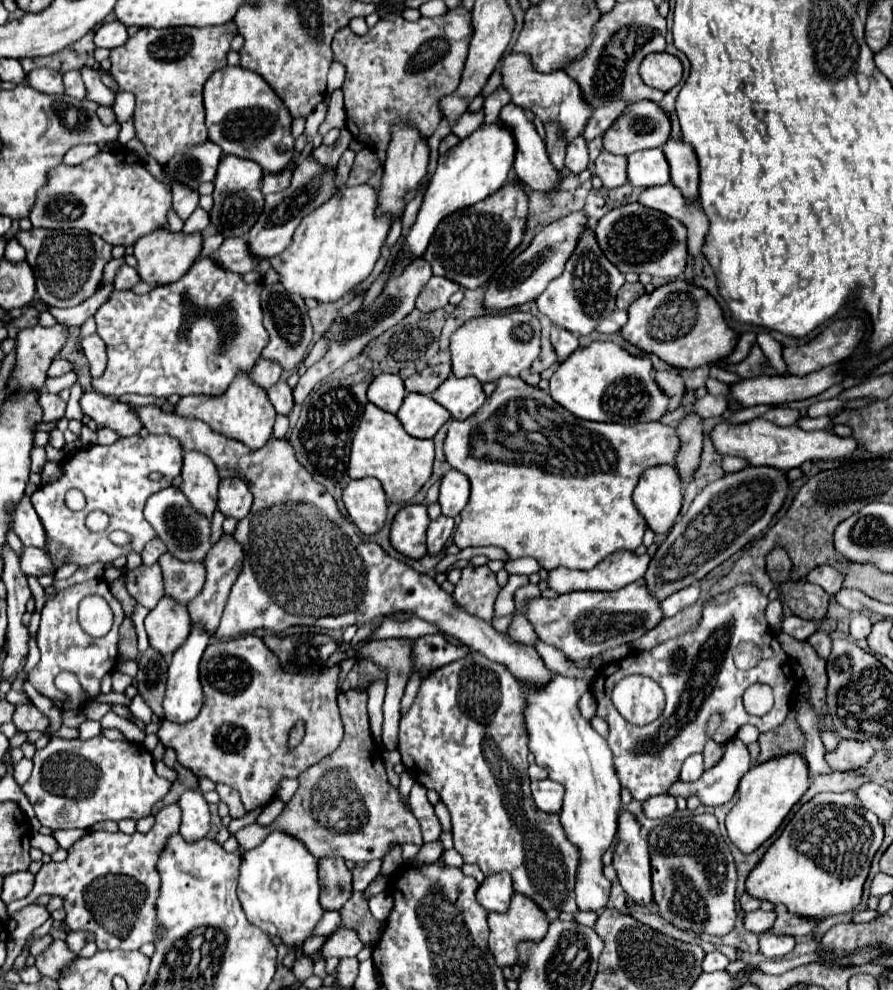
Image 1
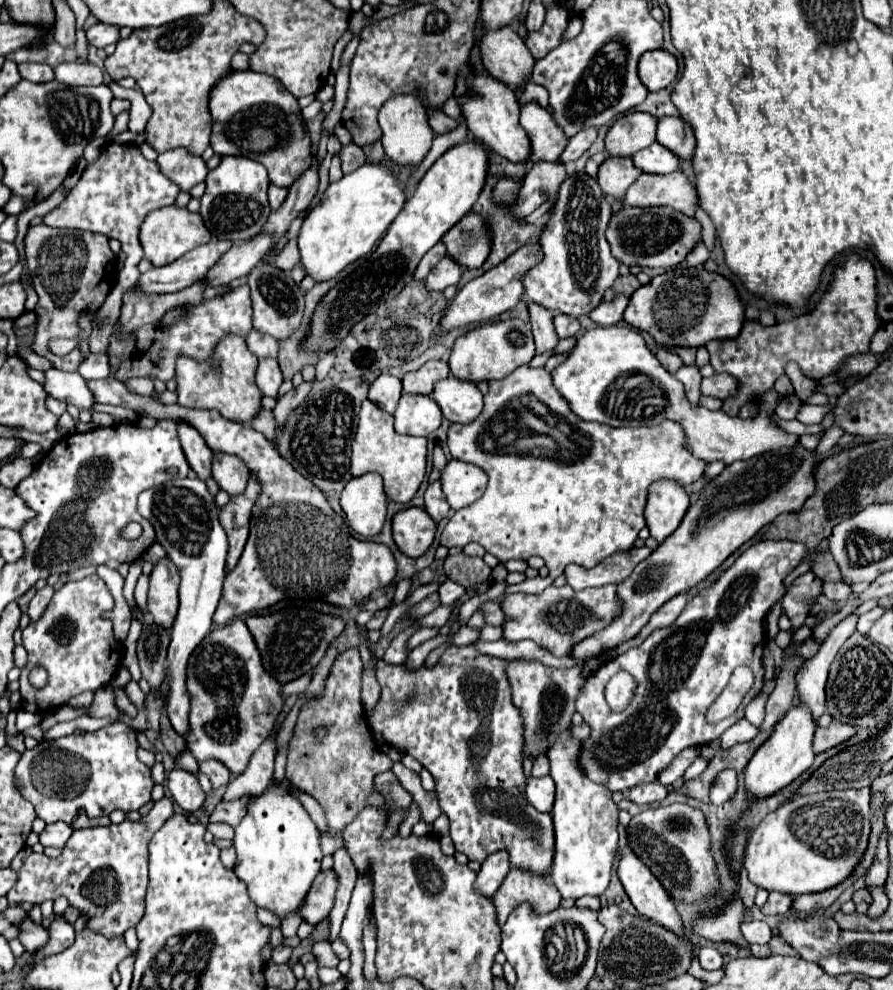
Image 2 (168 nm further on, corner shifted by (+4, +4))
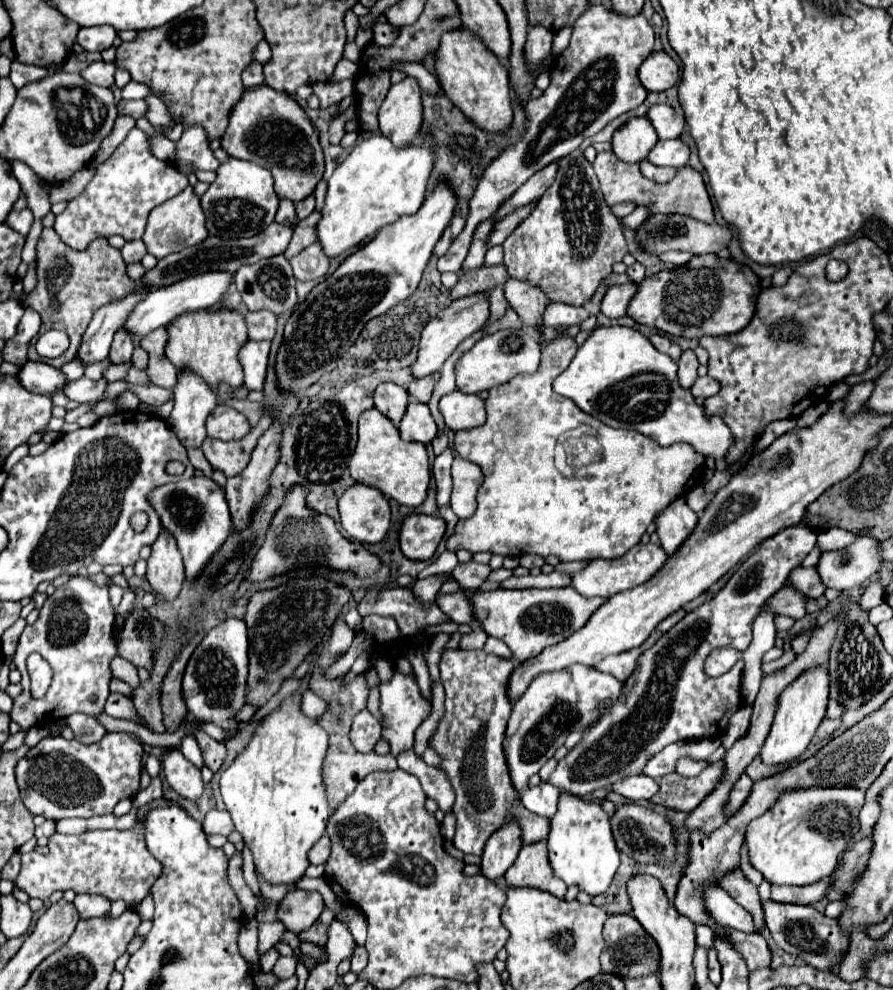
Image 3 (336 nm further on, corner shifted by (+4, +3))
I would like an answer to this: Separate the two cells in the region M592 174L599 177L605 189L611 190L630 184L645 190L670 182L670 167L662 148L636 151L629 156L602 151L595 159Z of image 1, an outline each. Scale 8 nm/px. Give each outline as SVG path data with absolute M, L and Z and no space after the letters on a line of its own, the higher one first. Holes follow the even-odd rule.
M662 148L636 151L627 156L628 184L631 188L645 190L670 182L670 167Z
M602 151L595 159L592 174L599 177L605 189L611 190L628 184L627 156Z

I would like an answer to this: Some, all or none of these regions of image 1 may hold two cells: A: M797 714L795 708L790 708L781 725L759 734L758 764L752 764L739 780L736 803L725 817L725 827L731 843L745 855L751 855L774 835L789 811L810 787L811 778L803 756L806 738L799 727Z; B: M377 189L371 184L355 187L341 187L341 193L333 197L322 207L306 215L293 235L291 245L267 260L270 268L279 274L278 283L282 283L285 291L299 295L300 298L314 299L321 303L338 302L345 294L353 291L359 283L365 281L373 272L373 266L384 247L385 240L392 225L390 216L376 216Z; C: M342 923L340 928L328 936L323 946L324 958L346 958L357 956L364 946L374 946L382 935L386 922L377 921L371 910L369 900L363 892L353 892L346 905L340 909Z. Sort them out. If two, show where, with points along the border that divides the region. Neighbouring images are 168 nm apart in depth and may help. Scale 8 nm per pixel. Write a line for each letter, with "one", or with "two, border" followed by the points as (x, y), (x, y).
A: two, border (802, 755), (788, 753), (758, 762)
B: one
C: two, border (340, 927), (350, 926), (364, 945)

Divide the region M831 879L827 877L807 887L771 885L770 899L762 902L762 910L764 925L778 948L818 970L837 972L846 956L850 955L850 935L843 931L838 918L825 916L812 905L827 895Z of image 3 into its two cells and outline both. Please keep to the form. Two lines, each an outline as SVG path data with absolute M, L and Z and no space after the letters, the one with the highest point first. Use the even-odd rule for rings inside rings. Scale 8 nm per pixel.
M832 877L807 887L771 885L770 900L780 904L812 905L827 895Z
M767 899L762 902L764 925L781 950L798 957L801 962L818 970L838 971L841 963L850 955L850 935L843 931L838 918L830 918L813 905L780 904Z

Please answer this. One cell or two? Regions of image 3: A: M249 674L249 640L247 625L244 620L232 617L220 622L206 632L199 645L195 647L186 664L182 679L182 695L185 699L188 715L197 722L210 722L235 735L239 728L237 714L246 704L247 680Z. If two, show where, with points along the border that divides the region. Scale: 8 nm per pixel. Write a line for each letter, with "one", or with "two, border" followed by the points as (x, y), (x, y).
A: one

